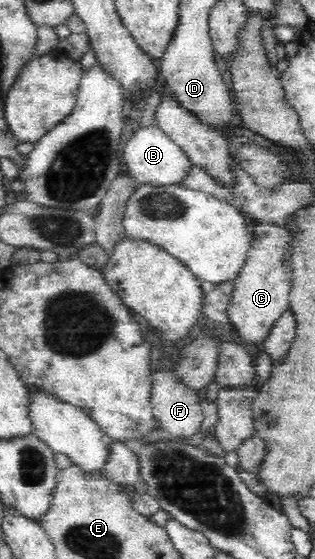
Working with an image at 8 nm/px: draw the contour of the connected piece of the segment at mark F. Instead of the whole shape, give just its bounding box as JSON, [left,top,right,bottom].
[151,363,204,440]

